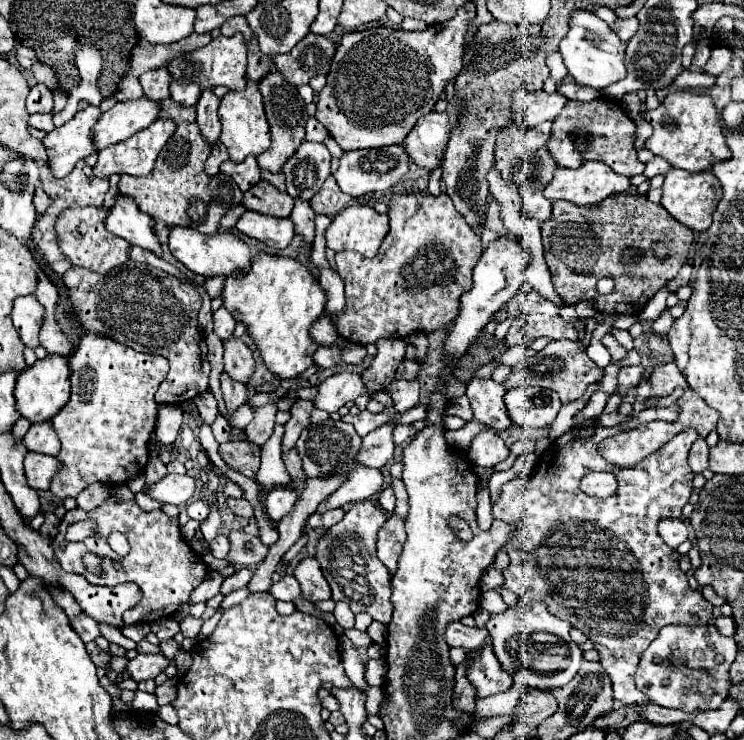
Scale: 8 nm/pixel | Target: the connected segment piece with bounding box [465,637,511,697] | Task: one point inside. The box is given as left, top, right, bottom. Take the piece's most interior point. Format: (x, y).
(483, 670)

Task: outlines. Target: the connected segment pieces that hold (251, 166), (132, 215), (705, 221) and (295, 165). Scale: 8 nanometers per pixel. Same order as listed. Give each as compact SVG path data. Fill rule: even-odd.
M249 155L243 163L233 163L233 161L221 163L221 173L235 179L235 183L239 185L241 191L251 189L261 179L261 169L259 169L257 159L253 155Z
M131 197L117 199L117 203L109 209L105 227L113 235L129 241L131 245L139 245L147 251L153 251L157 257L163 255L159 237L151 227L151 217L147 213L143 213Z
M669 169L663 183L663 199L661 205L683 225L687 225L693 231L705 231L711 225L711 213L717 207L717 201L721 199L723 189L717 177L713 177L711 171L699 171L689 173L681 169Z
M303 141L297 153L285 163L283 173L291 197L311 199L331 175L331 153L323 143Z

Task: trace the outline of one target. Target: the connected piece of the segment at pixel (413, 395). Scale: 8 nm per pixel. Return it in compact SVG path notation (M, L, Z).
M394 380L386 389L395 403L394 408L403 413L419 403L420 386L416 380Z

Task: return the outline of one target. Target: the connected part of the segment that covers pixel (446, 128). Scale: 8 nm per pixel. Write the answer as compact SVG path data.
M431 111L425 117L421 117L421 121L413 127L403 145L413 163L433 171L443 163L443 153L449 135L451 125L447 113Z

